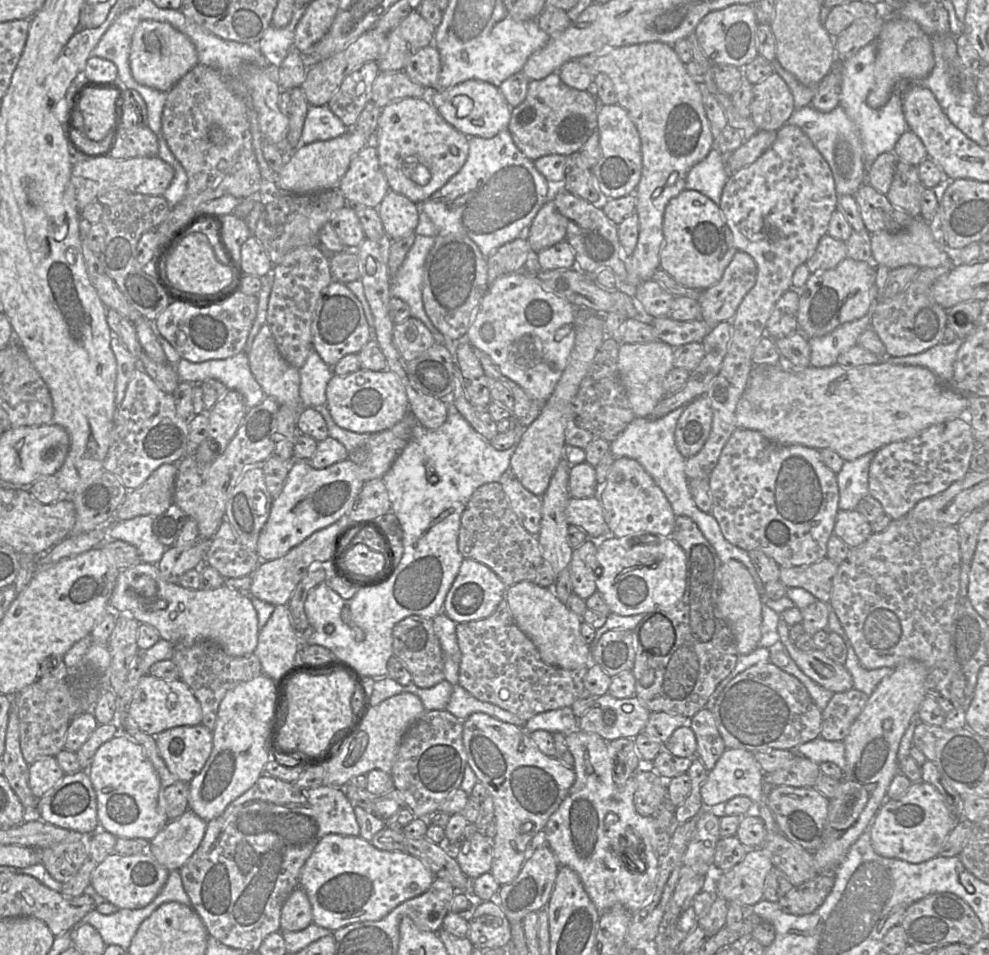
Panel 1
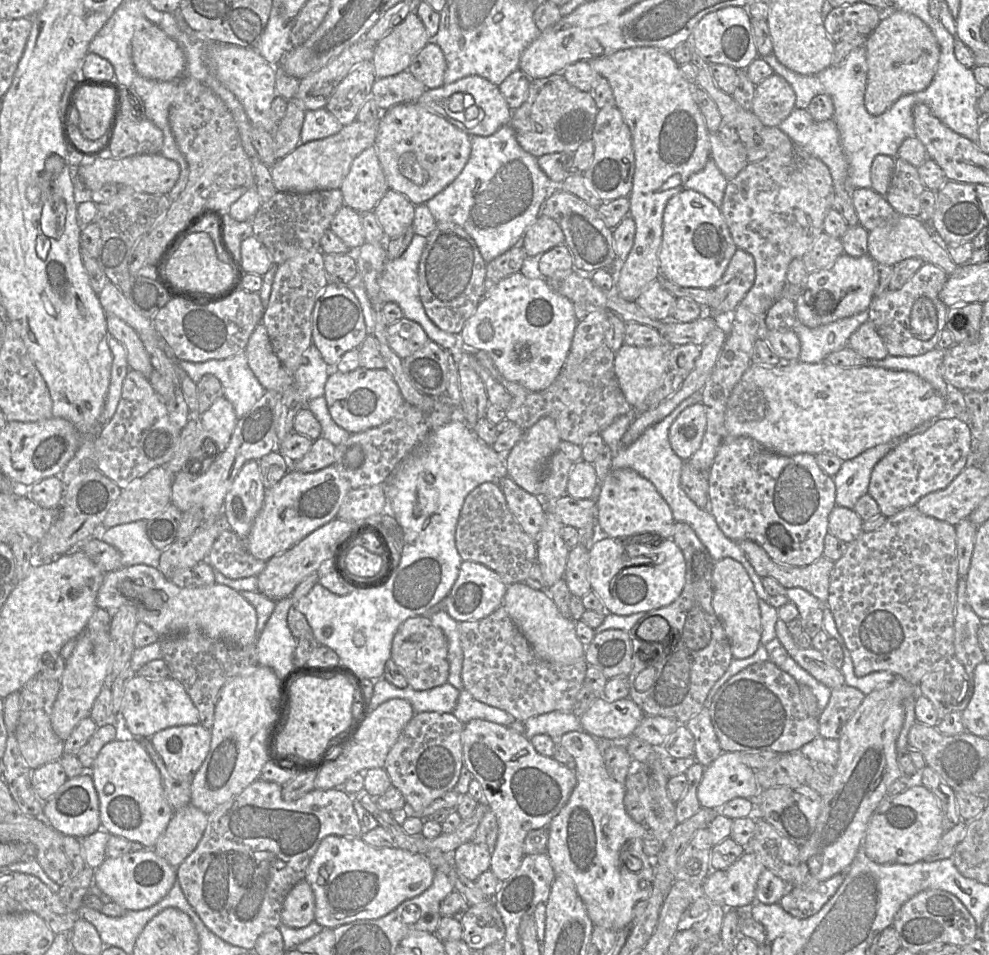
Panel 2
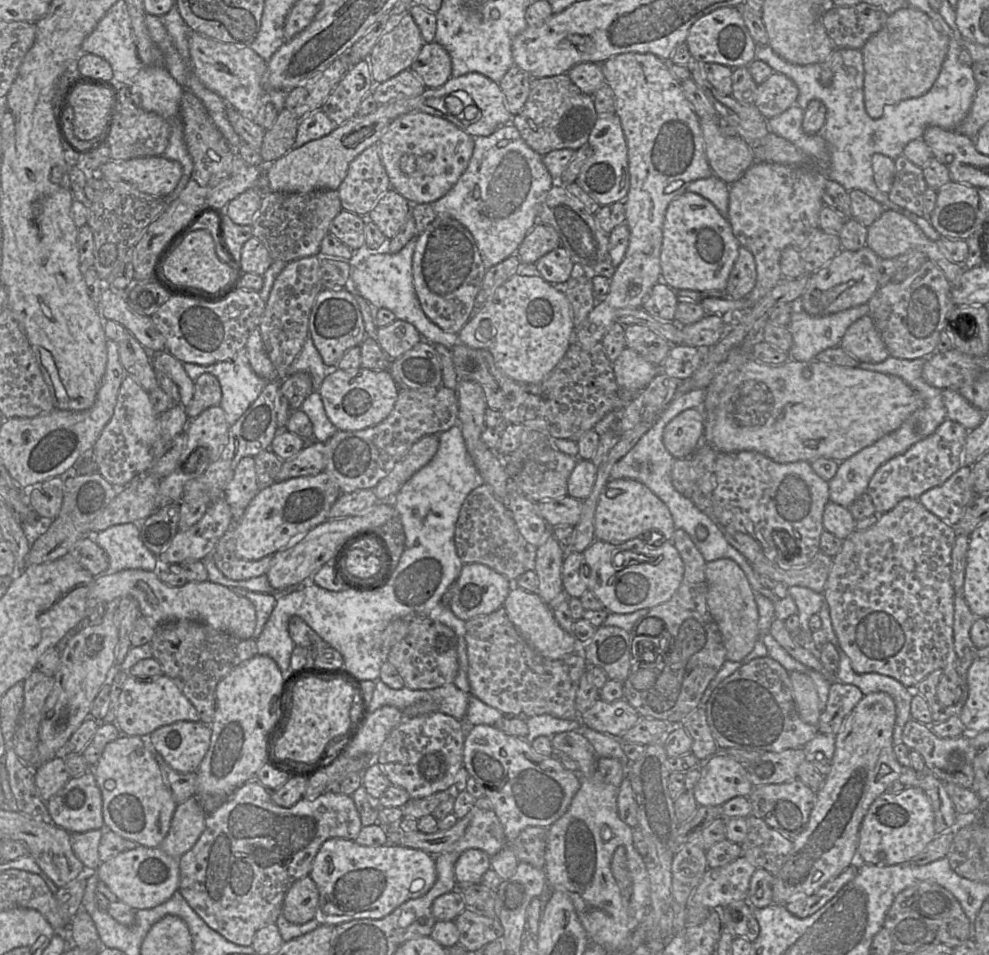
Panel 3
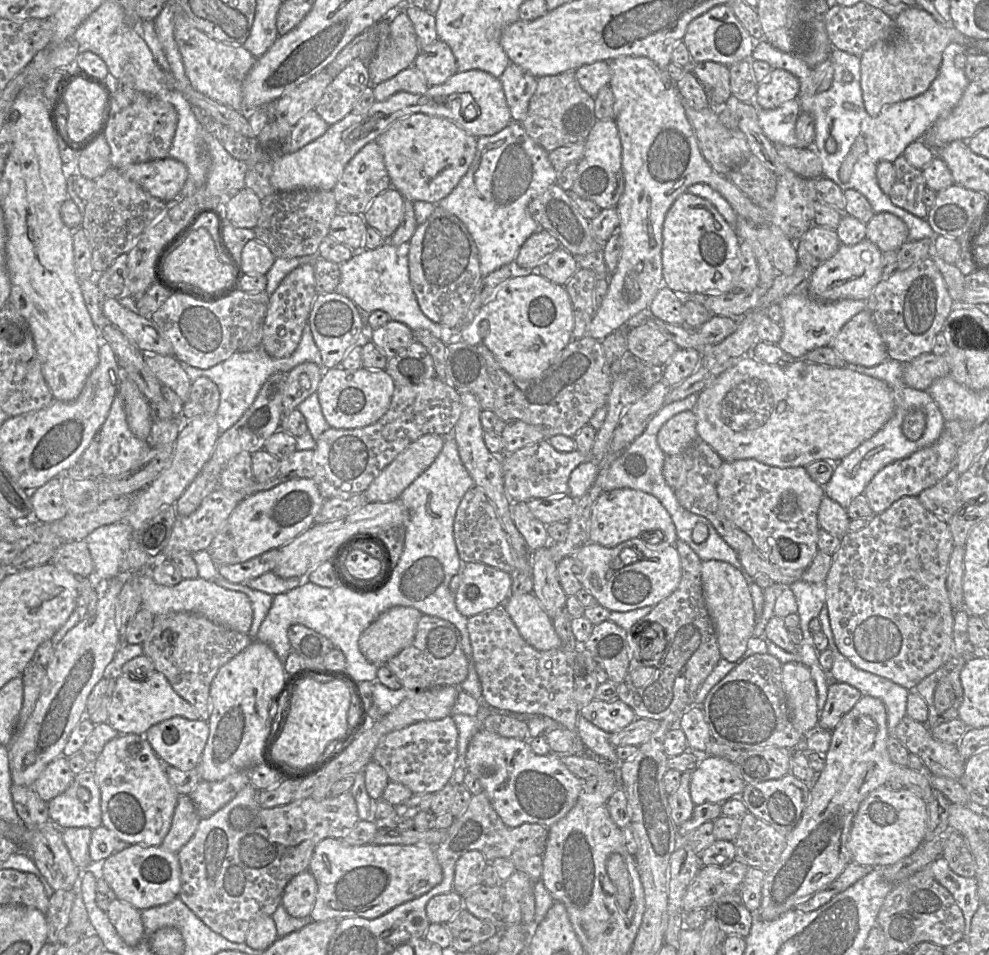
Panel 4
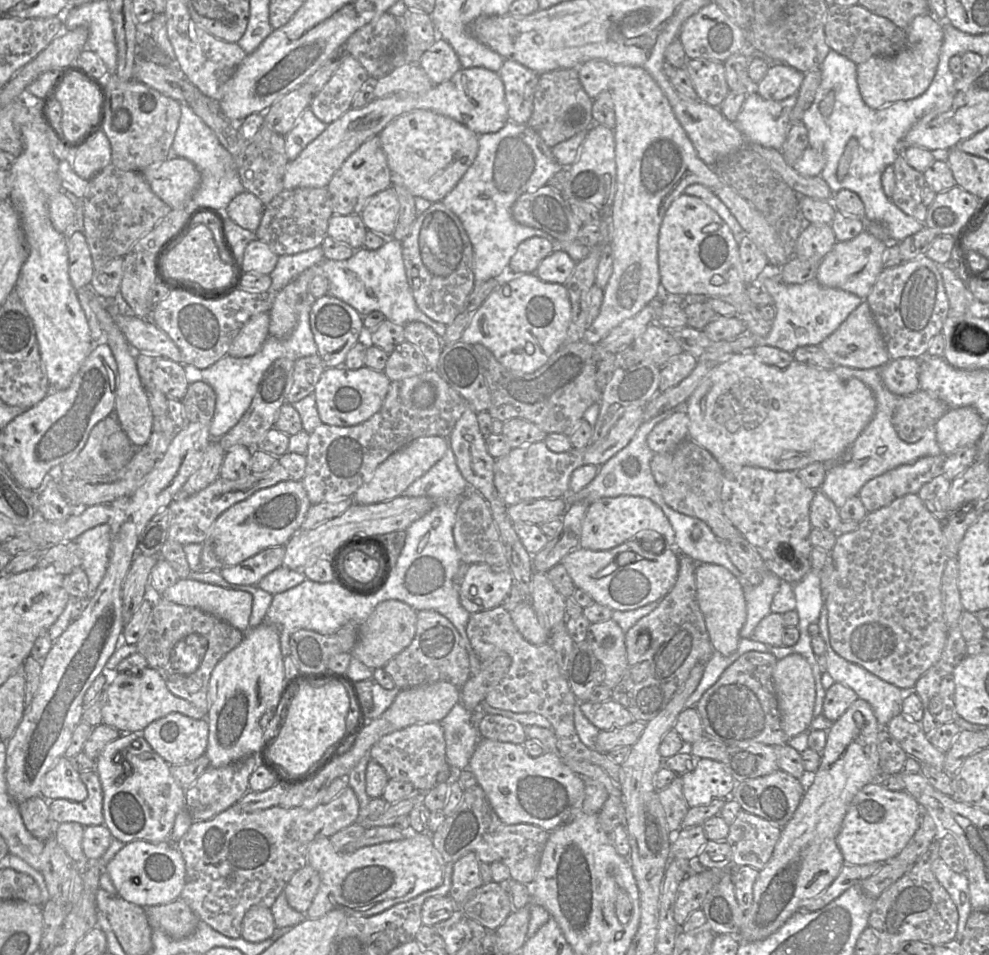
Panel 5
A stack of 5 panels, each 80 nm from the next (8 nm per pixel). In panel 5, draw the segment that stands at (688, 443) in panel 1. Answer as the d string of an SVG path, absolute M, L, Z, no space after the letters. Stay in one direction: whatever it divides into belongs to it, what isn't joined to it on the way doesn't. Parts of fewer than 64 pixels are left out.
M684 410L673 413L658 423L647 436L647 445L657 454L672 453L672 451L688 436L689 418Z

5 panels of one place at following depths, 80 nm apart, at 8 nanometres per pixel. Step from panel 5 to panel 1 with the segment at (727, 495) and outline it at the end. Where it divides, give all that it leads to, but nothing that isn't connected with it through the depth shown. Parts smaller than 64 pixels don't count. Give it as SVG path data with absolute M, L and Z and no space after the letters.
M736 428L723 447L718 462L709 476L712 497L712 515L717 520L722 534L731 544L745 550L759 550L771 557L780 567L811 565L827 555L827 542L833 534L836 515L839 511L839 489L837 474L821 460L820 452L801 445L780 445L774 443L755 430Z

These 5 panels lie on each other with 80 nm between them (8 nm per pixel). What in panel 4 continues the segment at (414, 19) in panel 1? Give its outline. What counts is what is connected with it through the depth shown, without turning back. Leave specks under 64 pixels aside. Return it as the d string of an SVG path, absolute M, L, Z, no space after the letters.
M400 10L393 18L388 21L388 26L377 31L378 47L373 58L368 63L368 73L370 84L376 86L400 71L411 67L416 56L421 51L418 38L412 21L404 10Z

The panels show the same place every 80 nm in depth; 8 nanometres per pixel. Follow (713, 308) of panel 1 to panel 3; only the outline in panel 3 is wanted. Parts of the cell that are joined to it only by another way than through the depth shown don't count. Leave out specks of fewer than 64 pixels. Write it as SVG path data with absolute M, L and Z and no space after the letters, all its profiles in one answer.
M739 246L738 256L728 277L725 292L735 300L745 299L756 283L756 266L752 253Z

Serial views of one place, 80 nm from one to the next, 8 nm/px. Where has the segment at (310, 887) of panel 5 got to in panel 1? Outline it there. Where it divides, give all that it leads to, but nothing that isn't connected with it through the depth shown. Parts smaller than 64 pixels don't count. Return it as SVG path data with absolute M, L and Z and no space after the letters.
M298 886L282 907L280 931L302 931L311 923L313 923L311 903L303 888Z

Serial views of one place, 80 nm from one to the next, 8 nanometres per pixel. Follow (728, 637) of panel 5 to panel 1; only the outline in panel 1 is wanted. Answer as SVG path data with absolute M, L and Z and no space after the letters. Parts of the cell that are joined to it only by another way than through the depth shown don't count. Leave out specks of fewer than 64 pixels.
M738 560L722 563L717 607L719 616L728 623L733 631L740 655L750 654L759 647L762 633L762 605L762 598L746 566Z

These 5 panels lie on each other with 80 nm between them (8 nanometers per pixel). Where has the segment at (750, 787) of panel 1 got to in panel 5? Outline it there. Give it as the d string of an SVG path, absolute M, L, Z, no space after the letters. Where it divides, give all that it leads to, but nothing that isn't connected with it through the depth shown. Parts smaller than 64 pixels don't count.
M701 758L696 767L682 776L682 790L689 808L728 799L736 781L719 761Z

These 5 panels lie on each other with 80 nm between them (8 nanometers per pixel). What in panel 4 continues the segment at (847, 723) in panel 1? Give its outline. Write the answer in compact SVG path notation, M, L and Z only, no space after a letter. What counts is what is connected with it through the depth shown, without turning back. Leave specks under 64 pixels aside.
M836 682L828 686L827 699L820 714L818 728L833 731L861 697L860 691L847 683Z

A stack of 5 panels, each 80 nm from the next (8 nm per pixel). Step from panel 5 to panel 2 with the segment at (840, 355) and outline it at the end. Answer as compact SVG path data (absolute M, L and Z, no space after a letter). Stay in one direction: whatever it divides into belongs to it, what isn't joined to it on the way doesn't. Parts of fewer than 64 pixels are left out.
M870 320L851 334L847 346L868 360L881 360L888 355L884 342Z

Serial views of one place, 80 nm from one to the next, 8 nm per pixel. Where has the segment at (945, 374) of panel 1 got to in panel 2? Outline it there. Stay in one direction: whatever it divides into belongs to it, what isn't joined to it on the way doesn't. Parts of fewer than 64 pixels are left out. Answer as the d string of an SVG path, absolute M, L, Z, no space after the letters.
M934 348L918 356L891 356L881 360L869 360L866 366L896 371L909 371L926 380L947 401L949 385L942 375L942 363L946 350Z

